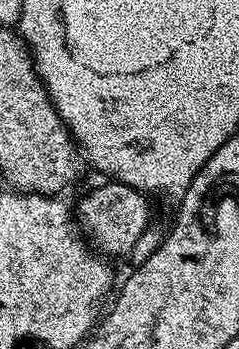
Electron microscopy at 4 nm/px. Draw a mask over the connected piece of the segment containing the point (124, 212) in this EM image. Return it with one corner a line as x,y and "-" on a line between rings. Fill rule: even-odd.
109,180
94,190
94,198
86,198
80,210
80,226
91,247
103,255
130,254
138,246
138,241
150,226
150,202
143,191
128,184
-
150,201
150,202
149,202

